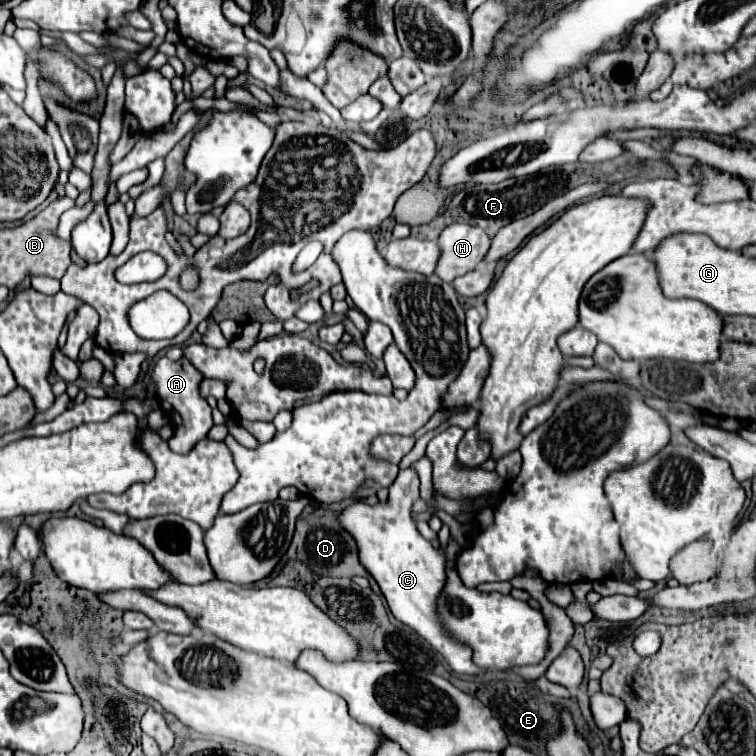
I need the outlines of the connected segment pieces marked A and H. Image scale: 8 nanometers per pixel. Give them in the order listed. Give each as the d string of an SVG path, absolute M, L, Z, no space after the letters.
M160 359L154 365L154 375L150 375L150 383L156 389L156 399L160 403L160 409L168 415L170 415L170 409L172 409L174 413L178 413L176 417L180 417L178 421L170 421L170 427L172 427L174 435L168 441L168 445L176 453L188 453L196 445L198 439L208 435L208 431L214 425L210 405L206 403L206 399L198 397L198 383L200 381L202 381L202 375L186 359L180 359L180 361Z
M464 223L446 227L438 239L442 259L438 261L436 275L442 281L450 283L454 277L474 271L476 265L484 261L490 243L492 237L482 227L472 227Z

